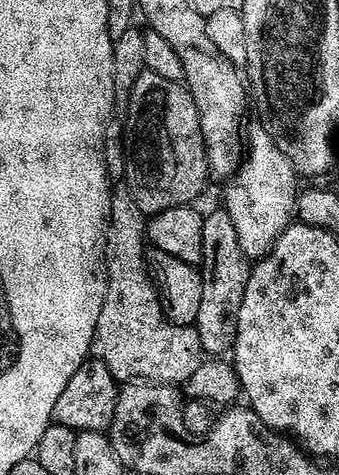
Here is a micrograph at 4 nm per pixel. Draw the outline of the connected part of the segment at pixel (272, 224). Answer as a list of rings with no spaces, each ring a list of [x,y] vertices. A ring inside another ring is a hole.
[[[250,123],[247,128],[247,147],[243,152],[241,165],[233,173],[229,184],[225,188],[224,211],[228,212],[231,218],[231,226],[235,226],[235,234],[239,234],[240,248],[250,258],[266,256],[273,248],[274,242],[283,234],[283,230],[294,223],[297,211],[297,194],[299,191],[299,177],[297,171],[291,166],[287,154],[279,150],[272,132],[264,123]]]

